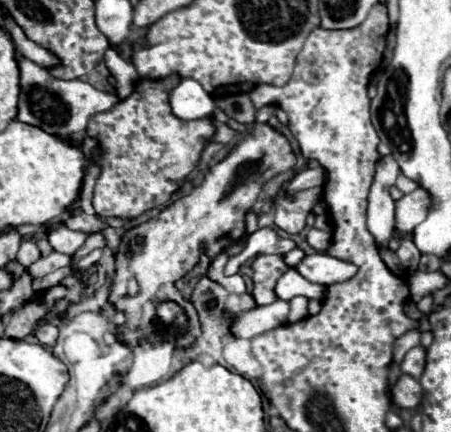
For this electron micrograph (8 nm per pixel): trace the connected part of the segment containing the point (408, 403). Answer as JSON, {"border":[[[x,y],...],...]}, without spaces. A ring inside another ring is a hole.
{"border":[[[401,375],[391,391],[393,395],[393,401],[403,407],[403,409],[415,409],[419,403],[421,403],[421,397],[423,397],[423,389],[421,389],[421,383],[417,379],[413,379],[411,375]]]}

